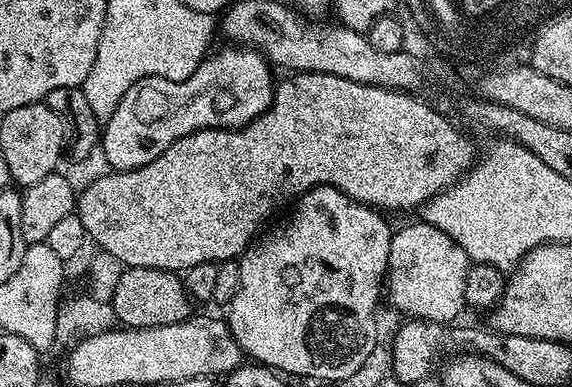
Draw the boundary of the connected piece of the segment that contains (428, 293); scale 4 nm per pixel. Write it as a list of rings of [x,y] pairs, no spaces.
[[[422,220],[415,222],[393,232],[385,279],[387,296],[405,316],[433,323],[452,323],[466,307],[466,274],[471,261],[466,251],[437,227]]]

